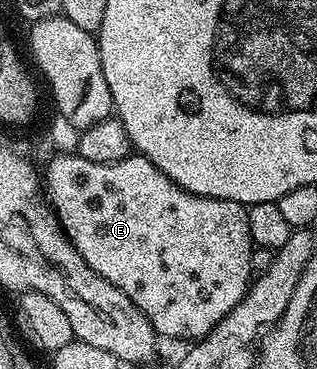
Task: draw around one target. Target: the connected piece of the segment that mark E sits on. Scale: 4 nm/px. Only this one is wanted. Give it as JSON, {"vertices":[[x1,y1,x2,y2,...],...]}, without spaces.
{"vertices":[[54,154,51,157,46,164,46,172,44,168,44,192,54,215,58,217,58,222,62,225,66,239,82,255,87,266,96,270,96,274,100,274,100,278,112,282,112,286,124,290,124,294,128,294,128,298,132,298,132,302,146,315,148,322,159,337,171,336,174,340,197,342,203,336,207,336,218,325,220,318,224,318,242,301,252,280,249,259,256,247,254,241,250,239,248,214,243,205,231,200,208,198,185,192,179,184,167,178,147,156,141,154,129,154,122,160,113,161,110,164,90,162,77,154]]}

